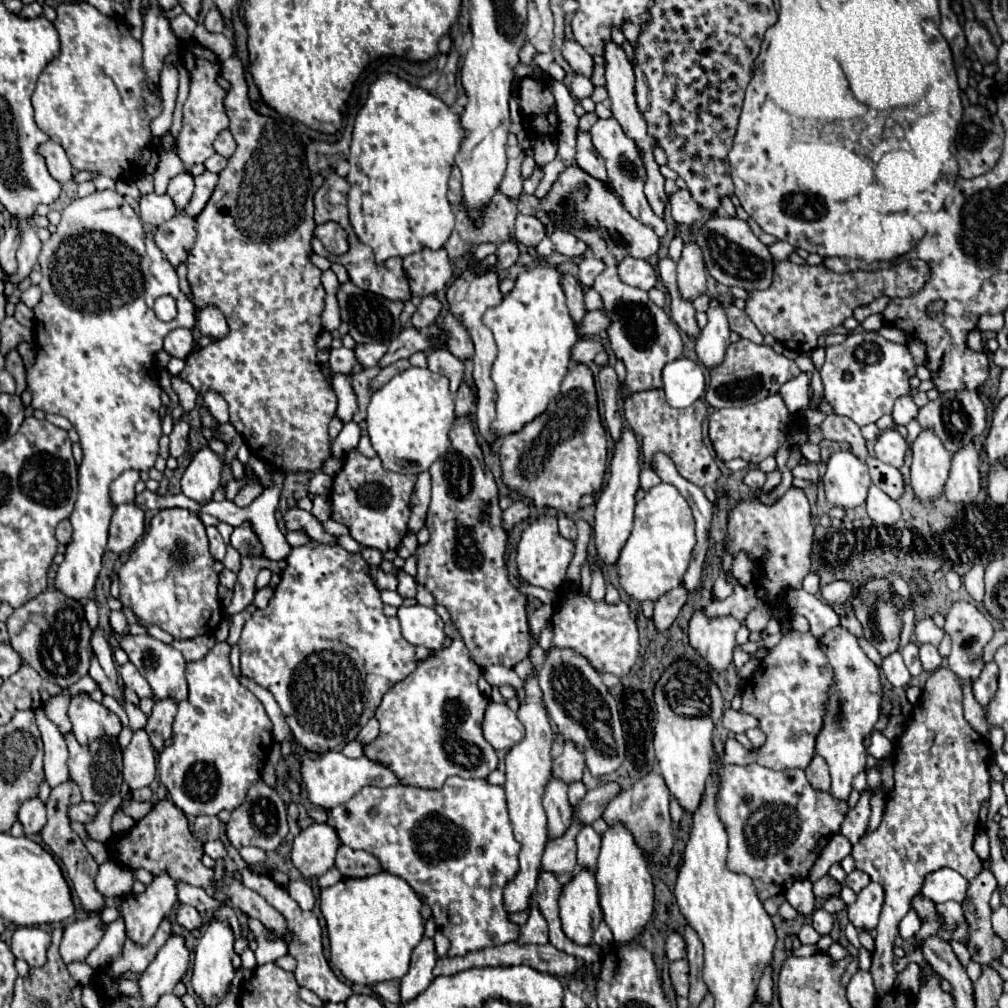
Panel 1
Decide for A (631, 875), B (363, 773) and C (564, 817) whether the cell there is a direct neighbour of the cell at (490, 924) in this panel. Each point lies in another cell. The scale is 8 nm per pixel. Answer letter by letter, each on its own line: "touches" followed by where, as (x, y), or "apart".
A: apart
B: touches (360, 789)
C: apart

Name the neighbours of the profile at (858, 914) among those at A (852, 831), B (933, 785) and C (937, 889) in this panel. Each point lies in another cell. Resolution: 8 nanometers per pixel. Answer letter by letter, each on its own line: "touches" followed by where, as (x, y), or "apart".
A: apart
B: touches (883, 901)
C: apart

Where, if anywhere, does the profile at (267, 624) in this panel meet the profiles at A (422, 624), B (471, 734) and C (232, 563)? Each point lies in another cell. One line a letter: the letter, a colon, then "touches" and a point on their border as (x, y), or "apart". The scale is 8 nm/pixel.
A: touches (401, 632)
B: touches (392, 687)
C: apart

